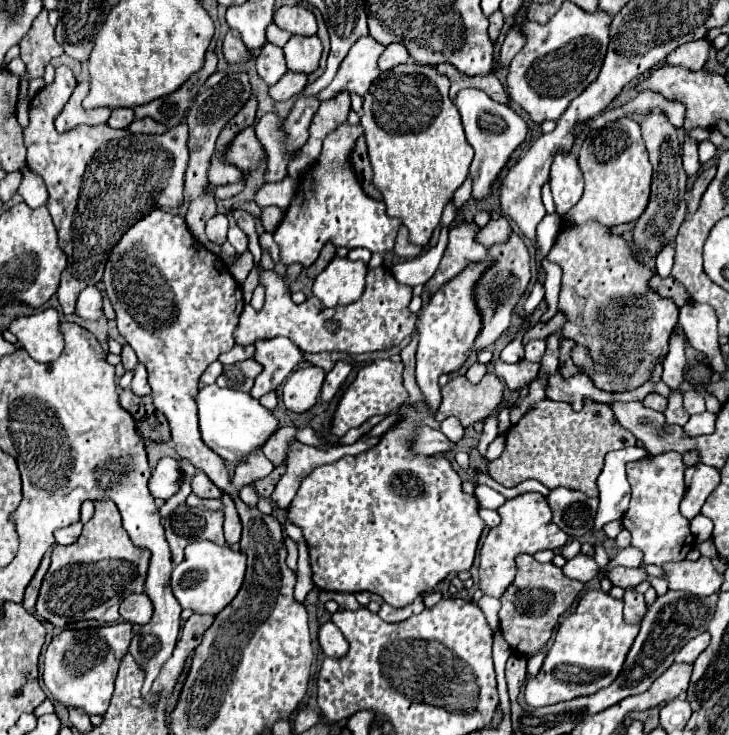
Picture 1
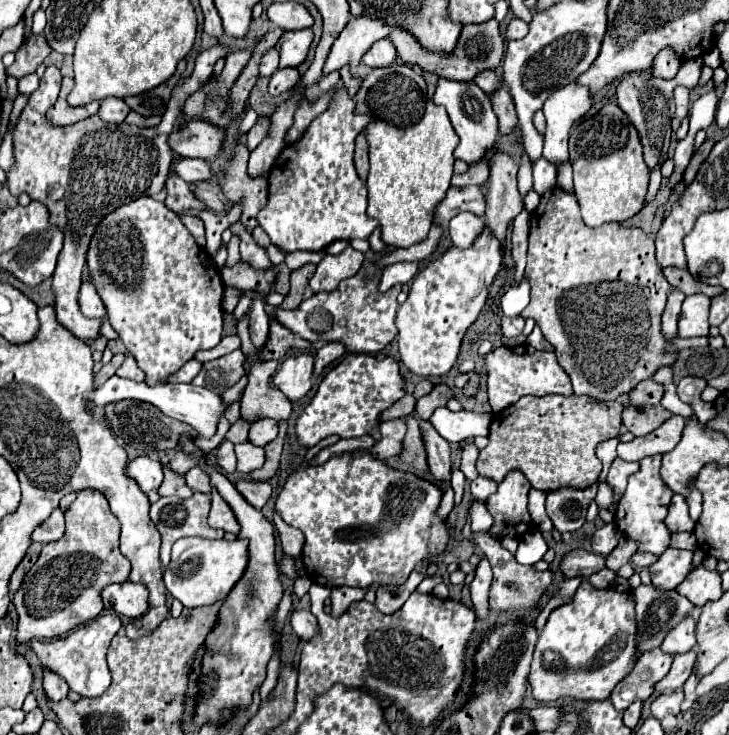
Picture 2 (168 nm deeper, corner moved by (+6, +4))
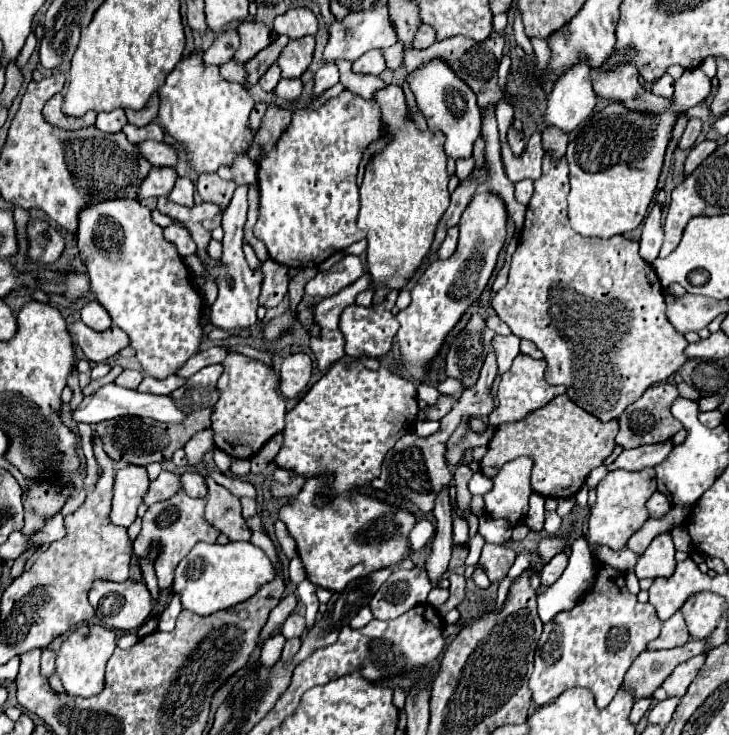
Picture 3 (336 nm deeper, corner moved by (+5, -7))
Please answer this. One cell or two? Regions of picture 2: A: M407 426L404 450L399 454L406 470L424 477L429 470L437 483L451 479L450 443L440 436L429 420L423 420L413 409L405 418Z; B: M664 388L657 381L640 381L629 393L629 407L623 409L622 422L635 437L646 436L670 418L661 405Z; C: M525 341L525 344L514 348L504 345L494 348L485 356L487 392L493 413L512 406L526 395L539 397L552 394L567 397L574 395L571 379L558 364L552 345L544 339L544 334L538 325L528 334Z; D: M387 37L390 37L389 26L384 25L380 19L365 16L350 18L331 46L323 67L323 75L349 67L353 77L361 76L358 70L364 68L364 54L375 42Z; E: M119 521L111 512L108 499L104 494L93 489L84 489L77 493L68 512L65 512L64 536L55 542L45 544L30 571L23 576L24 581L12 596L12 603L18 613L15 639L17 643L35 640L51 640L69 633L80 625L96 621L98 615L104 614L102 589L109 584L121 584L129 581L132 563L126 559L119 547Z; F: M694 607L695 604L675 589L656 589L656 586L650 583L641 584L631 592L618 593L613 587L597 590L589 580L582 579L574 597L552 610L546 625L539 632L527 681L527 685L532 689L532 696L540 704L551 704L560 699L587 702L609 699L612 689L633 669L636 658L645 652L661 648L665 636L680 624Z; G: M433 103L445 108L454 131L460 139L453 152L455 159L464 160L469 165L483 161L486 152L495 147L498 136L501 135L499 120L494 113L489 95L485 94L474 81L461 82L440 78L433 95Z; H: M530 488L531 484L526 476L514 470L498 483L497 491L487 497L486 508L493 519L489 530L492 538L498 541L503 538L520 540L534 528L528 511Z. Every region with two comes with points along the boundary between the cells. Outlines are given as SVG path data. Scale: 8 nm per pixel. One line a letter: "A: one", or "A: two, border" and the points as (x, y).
A: two, border (410, 415), (415, 416), (417, 419), (420, 438), (429, 469)
B: one
C: two, border (526, 343), (539, 350), (553, 350)
D: one
E: one
F: two, border (631, 592), (634, 600), (637, 657)
G: one
H: one

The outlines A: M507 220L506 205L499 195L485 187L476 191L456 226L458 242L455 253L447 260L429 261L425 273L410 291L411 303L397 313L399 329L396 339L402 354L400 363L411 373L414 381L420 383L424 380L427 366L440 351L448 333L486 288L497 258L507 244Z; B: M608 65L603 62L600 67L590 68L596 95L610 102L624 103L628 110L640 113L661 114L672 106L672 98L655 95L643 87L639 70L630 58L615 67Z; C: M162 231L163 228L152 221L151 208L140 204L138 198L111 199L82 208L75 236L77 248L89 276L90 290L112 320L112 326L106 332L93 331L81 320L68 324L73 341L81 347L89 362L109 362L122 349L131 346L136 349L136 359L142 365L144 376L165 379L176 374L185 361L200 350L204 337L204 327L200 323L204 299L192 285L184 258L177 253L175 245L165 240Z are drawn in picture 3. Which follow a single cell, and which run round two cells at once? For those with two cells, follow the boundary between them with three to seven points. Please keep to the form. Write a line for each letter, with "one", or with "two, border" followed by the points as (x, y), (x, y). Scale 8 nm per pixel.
A: one
B: one
C: two, border (112, 324), (118, 326), (129, 337), (130, 345)

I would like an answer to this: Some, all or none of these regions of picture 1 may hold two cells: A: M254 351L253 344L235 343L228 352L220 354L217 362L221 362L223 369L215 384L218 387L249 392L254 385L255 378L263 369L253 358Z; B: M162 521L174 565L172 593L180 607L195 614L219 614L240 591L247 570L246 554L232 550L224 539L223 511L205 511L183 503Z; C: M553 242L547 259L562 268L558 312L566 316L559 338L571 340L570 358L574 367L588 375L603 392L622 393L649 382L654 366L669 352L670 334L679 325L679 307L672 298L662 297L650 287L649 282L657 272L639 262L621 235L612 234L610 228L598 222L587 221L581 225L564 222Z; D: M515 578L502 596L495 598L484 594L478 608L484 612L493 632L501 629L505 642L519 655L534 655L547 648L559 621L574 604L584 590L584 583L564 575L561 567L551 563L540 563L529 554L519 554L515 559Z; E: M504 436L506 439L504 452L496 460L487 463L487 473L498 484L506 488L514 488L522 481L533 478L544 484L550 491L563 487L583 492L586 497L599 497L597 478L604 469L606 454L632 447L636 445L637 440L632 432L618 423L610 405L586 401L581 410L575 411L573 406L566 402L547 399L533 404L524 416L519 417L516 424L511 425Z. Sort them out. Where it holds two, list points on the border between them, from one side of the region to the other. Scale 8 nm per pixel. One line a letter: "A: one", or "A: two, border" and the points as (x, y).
A: two, border (252, 357), (237, 362), (223, 365)
B: two, border (226, 545), (219, 545), (209, 540), (191, 541), (185, 546), (183, 557), (174, 566)
C: one
D: two, border (499, 599), (501, 606), (497, 613), (499, 628)
E: one

